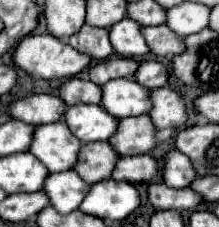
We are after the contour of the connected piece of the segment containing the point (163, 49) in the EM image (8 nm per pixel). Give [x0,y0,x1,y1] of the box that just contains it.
[142,25,184,57]

